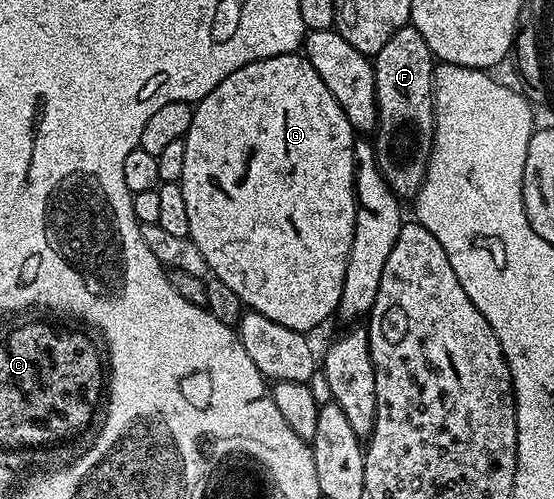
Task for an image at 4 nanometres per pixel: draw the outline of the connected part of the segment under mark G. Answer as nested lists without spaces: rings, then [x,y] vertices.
[[[303,54],[279,55],[250,65],[242,65],[222,85],[210,89],[206,97],[192,108],[190,129],[184,135],[186,162],[182,165],[182,177],[179,184],[182,197],[186,201],[186,217],[190,220],[188,238],[202,251],[209,272],[215,278],[226,281],[234,293],[238,293],[241,304],[249,311],[262,313],[286,329],[312,333],[331,315],[337,314],[342,297],[342,281],[346,281],[346,265],[354,241],[354,221],[356,220],[356,140],[357,132],[350,125],[342,105],[334,101],[334,93],[326,89],[326,81],[318,77],[314,65],[310,65]]]

